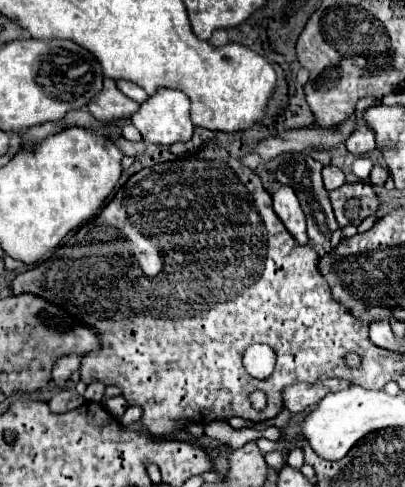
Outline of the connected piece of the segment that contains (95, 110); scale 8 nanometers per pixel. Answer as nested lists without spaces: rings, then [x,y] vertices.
[[[104,78],[102,92],[98,96],[94,96],[94,100],[90,100],[88,112],[100,122],[108,122],[112,118],[132,116],[138,110],[138,106],[140,106],[138,102],[134,102],[128,96],[122,96],[122,92],[118,92],[114,80]]]

